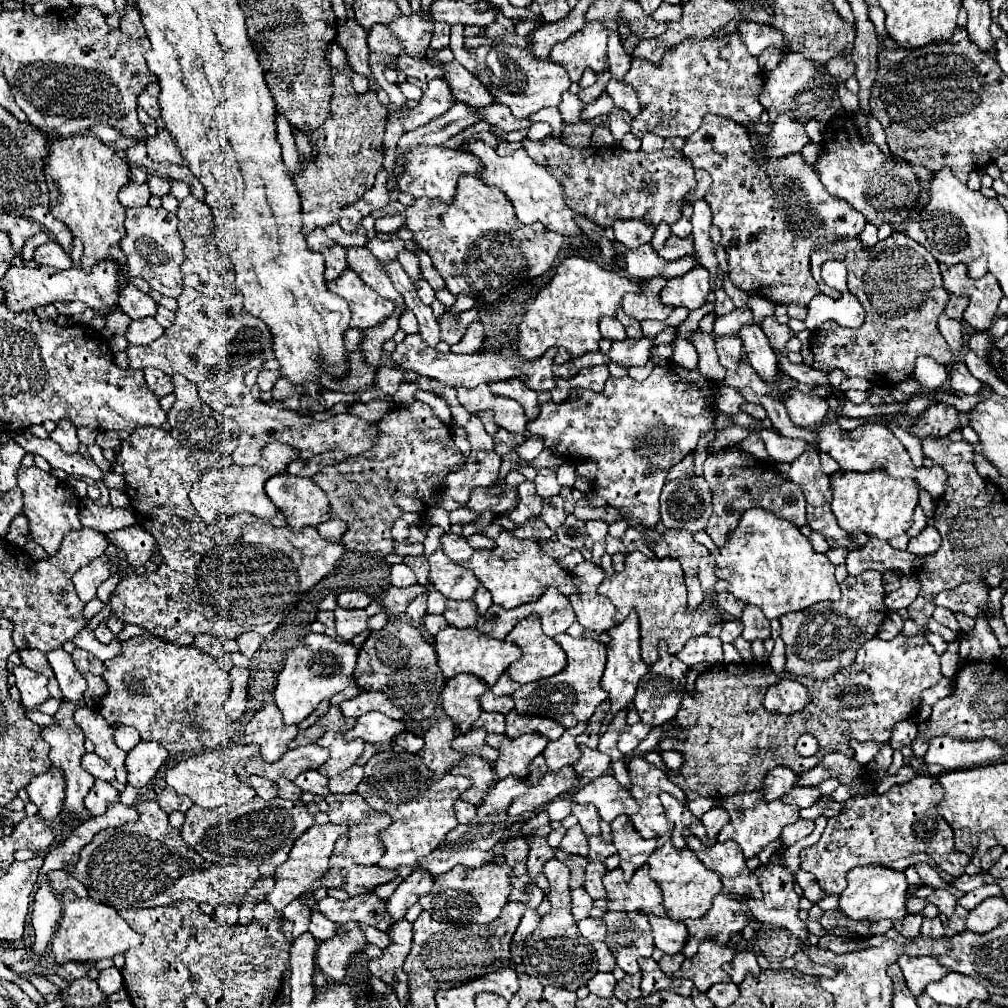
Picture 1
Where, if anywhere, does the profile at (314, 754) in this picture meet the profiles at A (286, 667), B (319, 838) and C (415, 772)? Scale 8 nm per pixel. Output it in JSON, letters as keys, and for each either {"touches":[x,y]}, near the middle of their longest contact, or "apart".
{"A":"apart","B":"apart","C":"apart"}

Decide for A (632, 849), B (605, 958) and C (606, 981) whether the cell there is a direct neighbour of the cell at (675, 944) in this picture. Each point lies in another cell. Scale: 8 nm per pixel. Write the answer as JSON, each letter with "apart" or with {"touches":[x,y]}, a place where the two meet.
{"A":"apart","B":"apart","C":"apart"}

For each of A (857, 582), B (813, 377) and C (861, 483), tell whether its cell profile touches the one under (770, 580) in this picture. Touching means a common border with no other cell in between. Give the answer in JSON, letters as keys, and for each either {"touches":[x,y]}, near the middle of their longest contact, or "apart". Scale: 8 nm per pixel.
{"A":{"touches":[815,603]},"B":"apart","C":"apart"}

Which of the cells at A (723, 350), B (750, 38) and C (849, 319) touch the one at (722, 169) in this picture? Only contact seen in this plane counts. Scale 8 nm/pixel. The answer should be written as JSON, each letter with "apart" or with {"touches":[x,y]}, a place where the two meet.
{"A":"apart","B":"apart","C":{"touches":[812,298]}}

